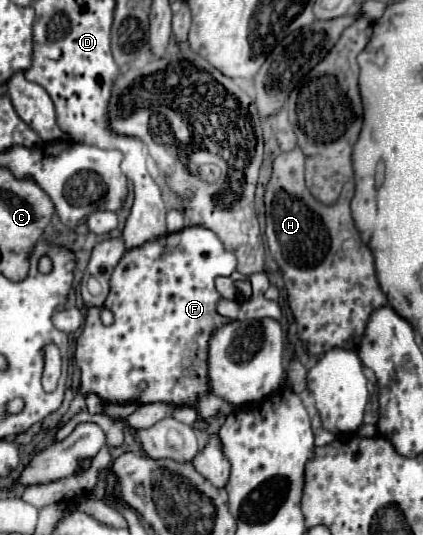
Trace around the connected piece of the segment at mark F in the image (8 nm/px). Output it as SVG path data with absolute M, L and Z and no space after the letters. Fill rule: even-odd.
M192 225L192 227L184 227L180 231L174 231L174 233L166 233L164 237L158 237L154 241L146 241L144 245L136 247L136 249L128 249L124 253L124 257L120 259L120 263L116 265L112 277L110 277L110 293L104 301L102 307L110 309L114 313L114 323L112 325L104 325L100 321L100 309L102 307L86 307L84 311L84 327L82 327L82 333L80 337L76 339L76 363L82 371L82 379L80 379L80 393L82 395L98 395L100 401L106 405L106 403L140 403L140 405L146 405L146 403L168 403L168 405L176 405L176 407L192 407L196 409L196 401L200 395L208 395L210 393L210 379L208 379L208 343L210 343L210 337L216 329L220 329L222 325L230 323L232 319L228 317L222 317L218 311L216 311L216 303L222 299L222 295L216 291L216 277L222 275L222 277L230 277L232 273L236 271L236 257L232 251L228 251L222 241L218 239L218 235L208 229L208 227L202 227L202 225ZM140 383L146 383L146 389L140 389Z

